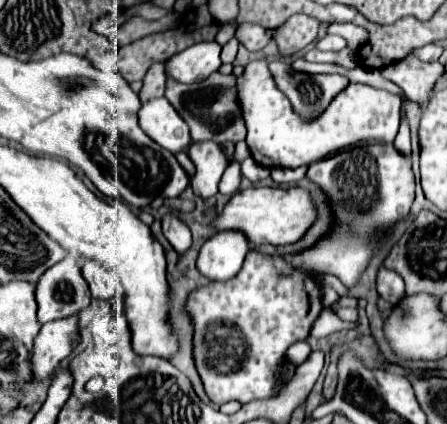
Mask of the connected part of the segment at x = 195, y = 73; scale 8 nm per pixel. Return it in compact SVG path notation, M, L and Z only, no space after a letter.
M198 42L166 62L166 74L182 84L194 84L208 78L220 68L220 44Z

